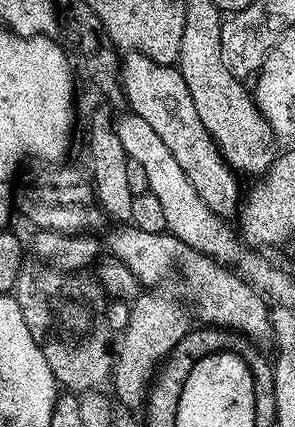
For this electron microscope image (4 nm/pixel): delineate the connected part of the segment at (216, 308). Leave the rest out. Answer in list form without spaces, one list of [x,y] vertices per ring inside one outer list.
[[[118,225],[107,237],[110,246],[109,254],[119,259],[138,278],[138,282],[146,289],[158,289],[162,282],[177,267],[182,267],[182,291],[186,294],[185,302],[198,314],[203,324],[221,327],[229,332],[237,332],[246,336],[251,343],[265,345],[275,338],[270,324],[271,308],[266,307],[267,300],[255,291],[241,275],[227,269],[223,264],[193,251],[184,241],[169,233],[144,233],[144,229],[136,229],[133,225]]]

